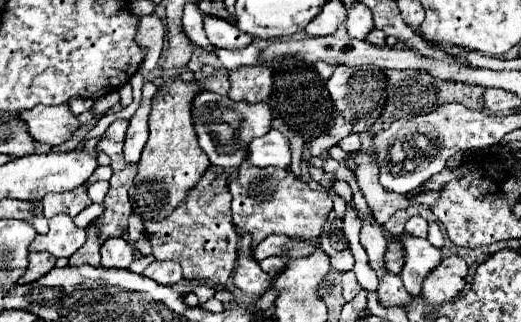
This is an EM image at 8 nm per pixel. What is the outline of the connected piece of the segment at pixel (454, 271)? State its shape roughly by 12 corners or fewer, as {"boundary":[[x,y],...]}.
{"boundary":[[445,257],[425,279],[421,299],[439,305],[455,299],[467,263]]}

